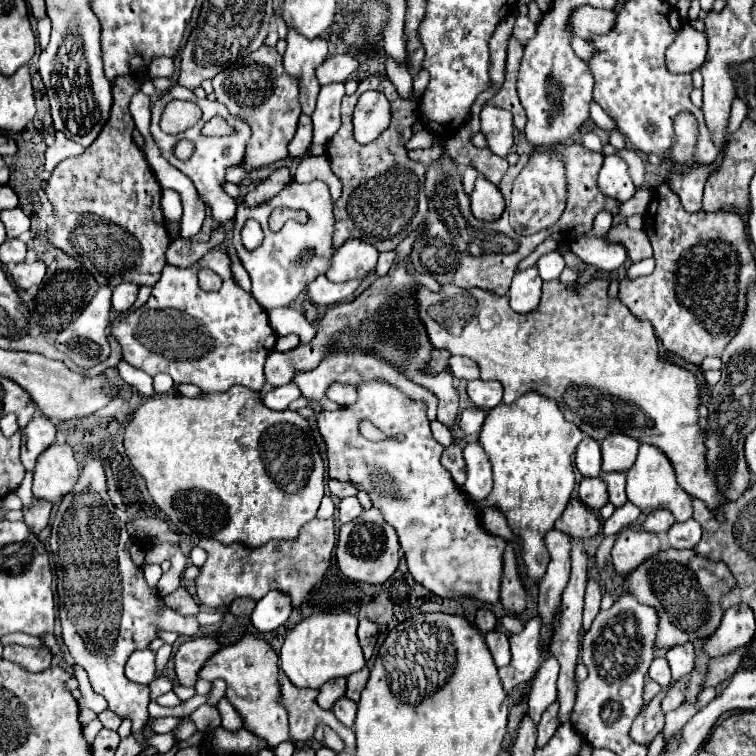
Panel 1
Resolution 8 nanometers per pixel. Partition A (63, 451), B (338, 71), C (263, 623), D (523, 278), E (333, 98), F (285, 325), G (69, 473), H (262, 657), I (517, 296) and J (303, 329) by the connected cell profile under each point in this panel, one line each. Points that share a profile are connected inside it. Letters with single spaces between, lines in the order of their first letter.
A G
B
C
D I
E
F J
H

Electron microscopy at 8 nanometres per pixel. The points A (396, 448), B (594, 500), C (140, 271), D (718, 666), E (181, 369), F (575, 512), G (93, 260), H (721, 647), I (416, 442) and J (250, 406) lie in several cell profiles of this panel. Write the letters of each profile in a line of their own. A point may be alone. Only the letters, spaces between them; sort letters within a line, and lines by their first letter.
A I
B
C G
D
E
F
H
J

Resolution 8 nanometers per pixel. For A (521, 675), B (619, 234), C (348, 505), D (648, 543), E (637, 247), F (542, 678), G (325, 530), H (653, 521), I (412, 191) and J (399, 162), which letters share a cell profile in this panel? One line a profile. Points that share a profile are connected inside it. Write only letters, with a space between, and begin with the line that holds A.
A
B E
C
D
F
G
H
I J

